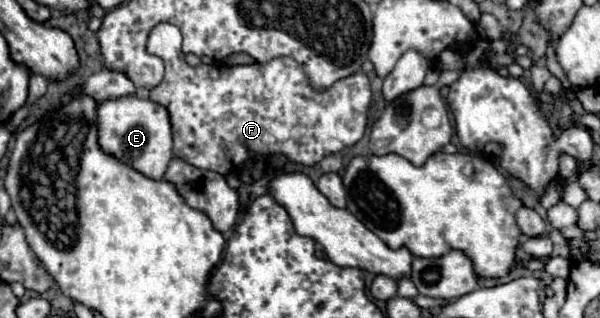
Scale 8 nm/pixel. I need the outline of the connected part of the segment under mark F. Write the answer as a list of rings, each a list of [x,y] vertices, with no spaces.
[[[161,24],[161,26],[155,26],[149,34],[149,40],[147,40],[147,52],[149,54],[155,54],[159,56],[163,62],[165,62],[165,76],[161,80],[161,84],[157,88],[151,90],[149,98],[153,102],[159,102],[161,106],[167,108],[169,116],[171,116],[171,126],[173,126],[173,154],[197,168],[207,168],[207,170],[215,170],[219,174],[231,174],[239,168],[243,168],[245,164],[249,164],[251,160],[260,157],[269,156],[269,154],[285,154],[293,164],[303,164],[303,166],[315,166],[319,164],[327,154],[333,154],[333,152],[339,152],[343,150],[345,146],[349,146],[351,142],[357,142],[361,140],[361,136],[365,134],[365,126],[367,126],[367,112],[369,112],[369,104],[371,104],[371,86],[369,86],[369,78],[365,74],[353,74],[349,78],[343,78],[339,82],[335,82],[329,90],[325,90],[325,94],[321,92],[315,92],[309,82],[307,82],[307,76],[303,72],[303,68],[293,60],[293,58],[275,58],[271,62],[265,62],[265,64],[249,64],[249,66],[207,66],[207,64],[199,64],[195,68],[191,68],[185,58],[183,58],[183,52],[181,52],[181,32],[177,26],[173,24]]]

